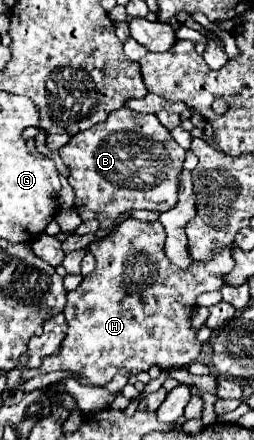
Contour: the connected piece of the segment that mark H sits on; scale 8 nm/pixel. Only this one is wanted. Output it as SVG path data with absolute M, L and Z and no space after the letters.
M126 219L110 237L92 243L88 249L96 255L94 271L98 273L84 277L80 287L68 293L68 333L60 345L60 351L44 357L40 369L26 369L28 353L24 353L24 357L20 357L20 365L16 365L16 369L22 371L20 383L36 375L70 371L74 375L82 375L86 379L86 385L106 385L116 373L140 373L148 371L152 365L158 365L160 369L192 365L200 355L200 343L196 341L196 333L190 329L190 317L196 305L196 297L200 293L218 291L222 287L220 277L234 267L230 247L220 251L210 263L192 263L188 271L182 271L164 255L164 227L160 225L160 221L144 223L138 219Z

